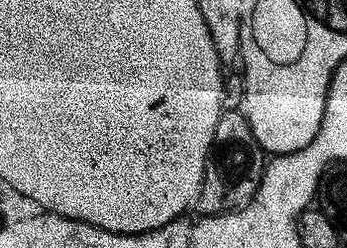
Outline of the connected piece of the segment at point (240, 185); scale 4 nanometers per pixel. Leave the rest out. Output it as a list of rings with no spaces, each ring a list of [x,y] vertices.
[[[222,113],[219,128],[215,132],[213,152],[205,169],[201,195],[195,203],[196,209],[201,209],[202,215],[212,216],[230,214],[251,204],[261,187],[266,165],[267,155],[259,140],[255,140],[255,132],[251,132],[251,124],[244,113]]]

